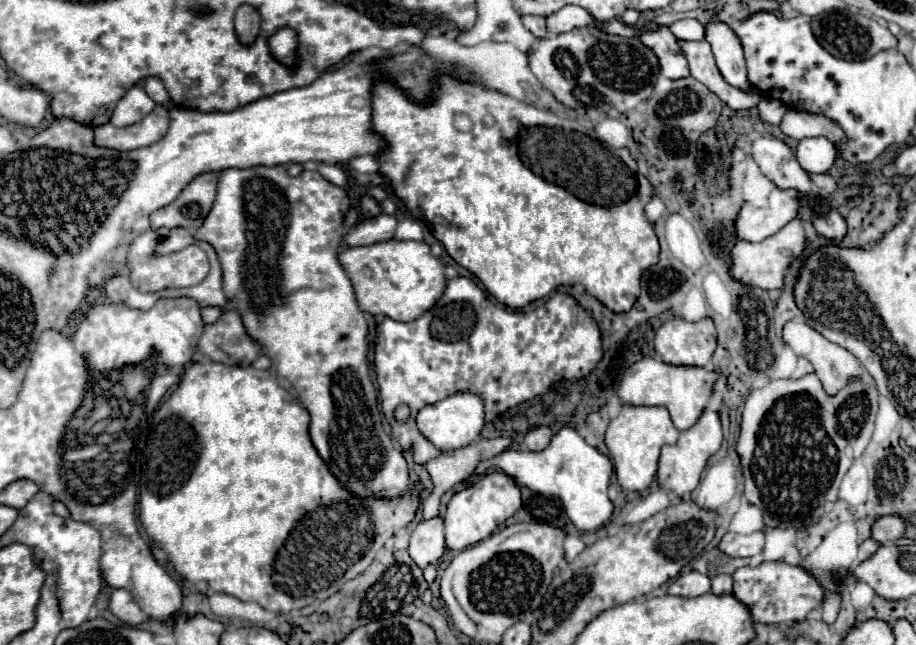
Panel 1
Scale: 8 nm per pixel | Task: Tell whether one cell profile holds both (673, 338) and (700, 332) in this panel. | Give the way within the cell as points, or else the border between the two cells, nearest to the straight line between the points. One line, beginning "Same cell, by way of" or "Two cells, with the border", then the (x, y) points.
Same cell, by way of (686, 330)

